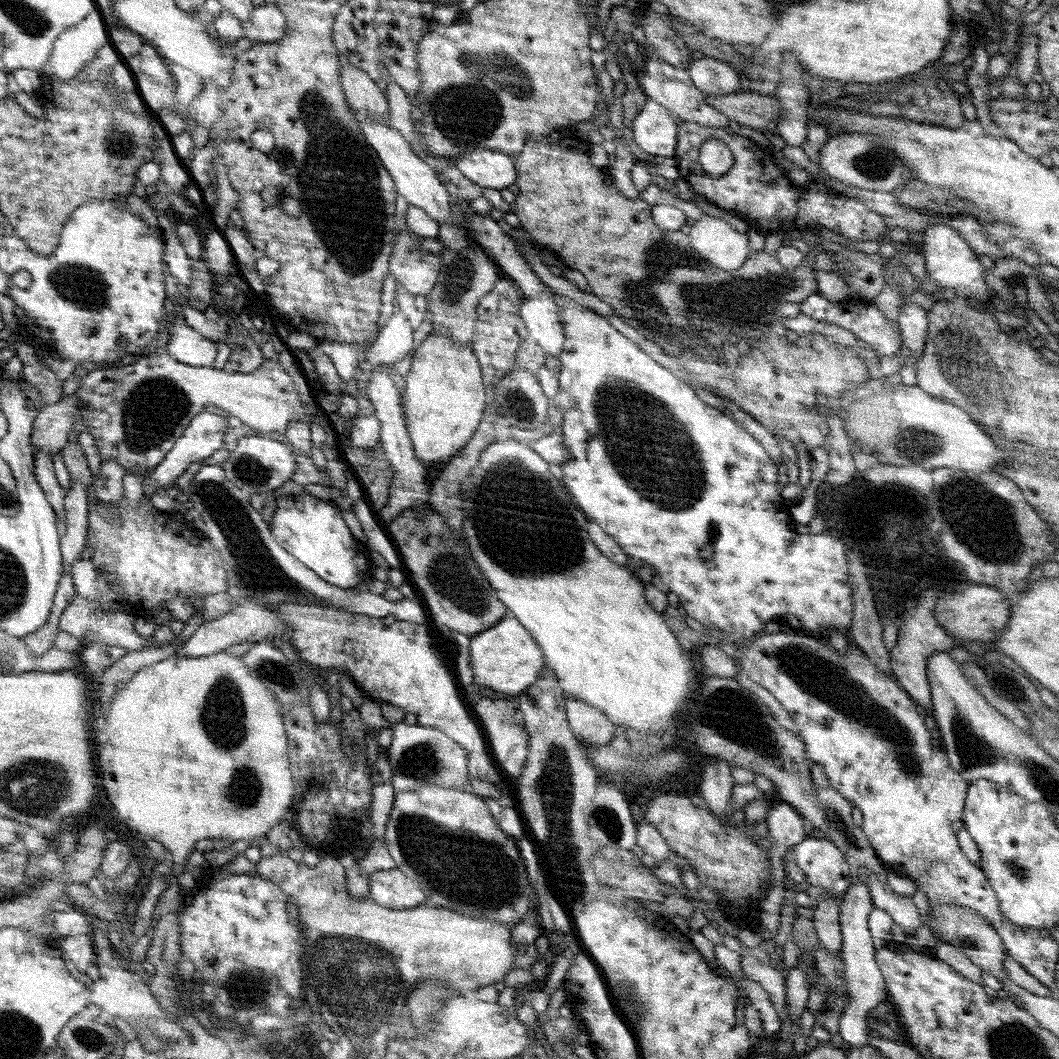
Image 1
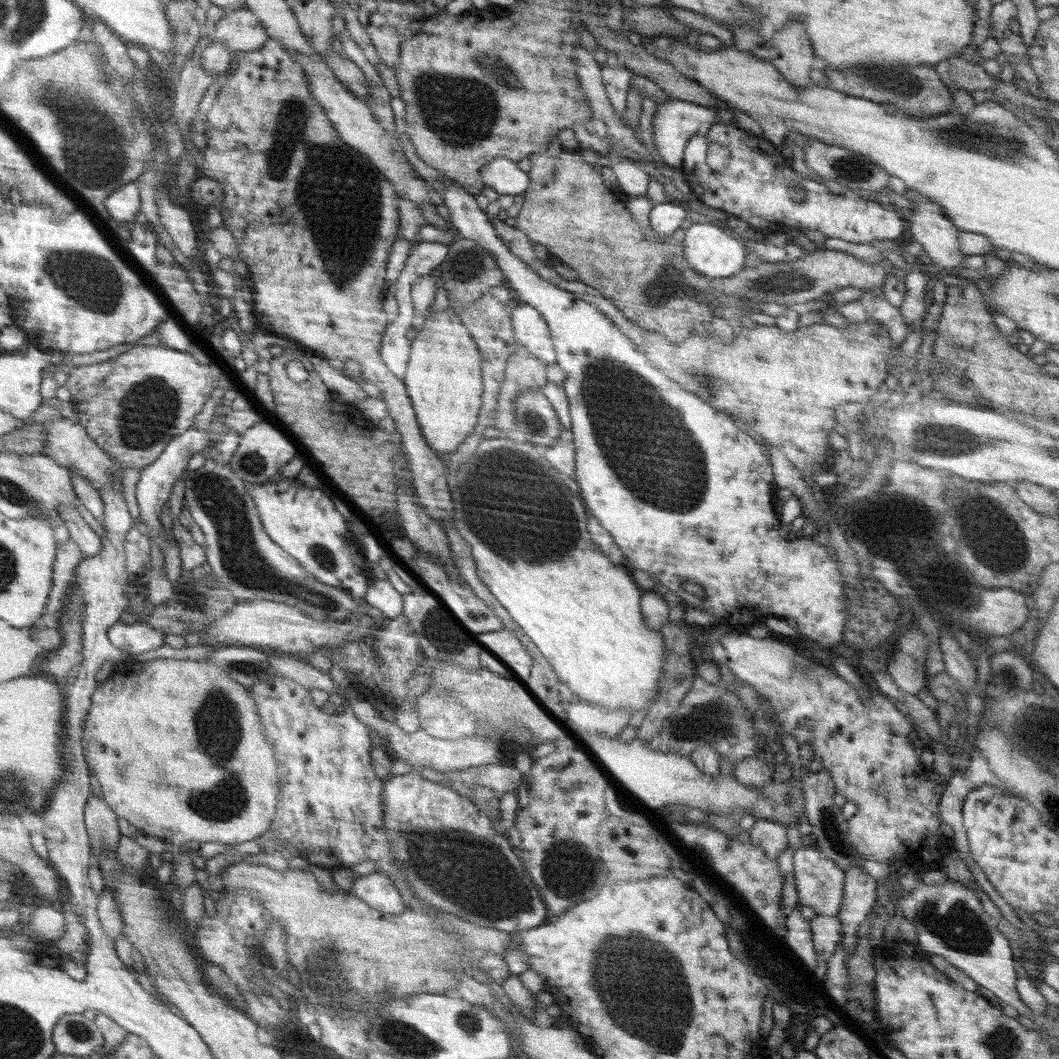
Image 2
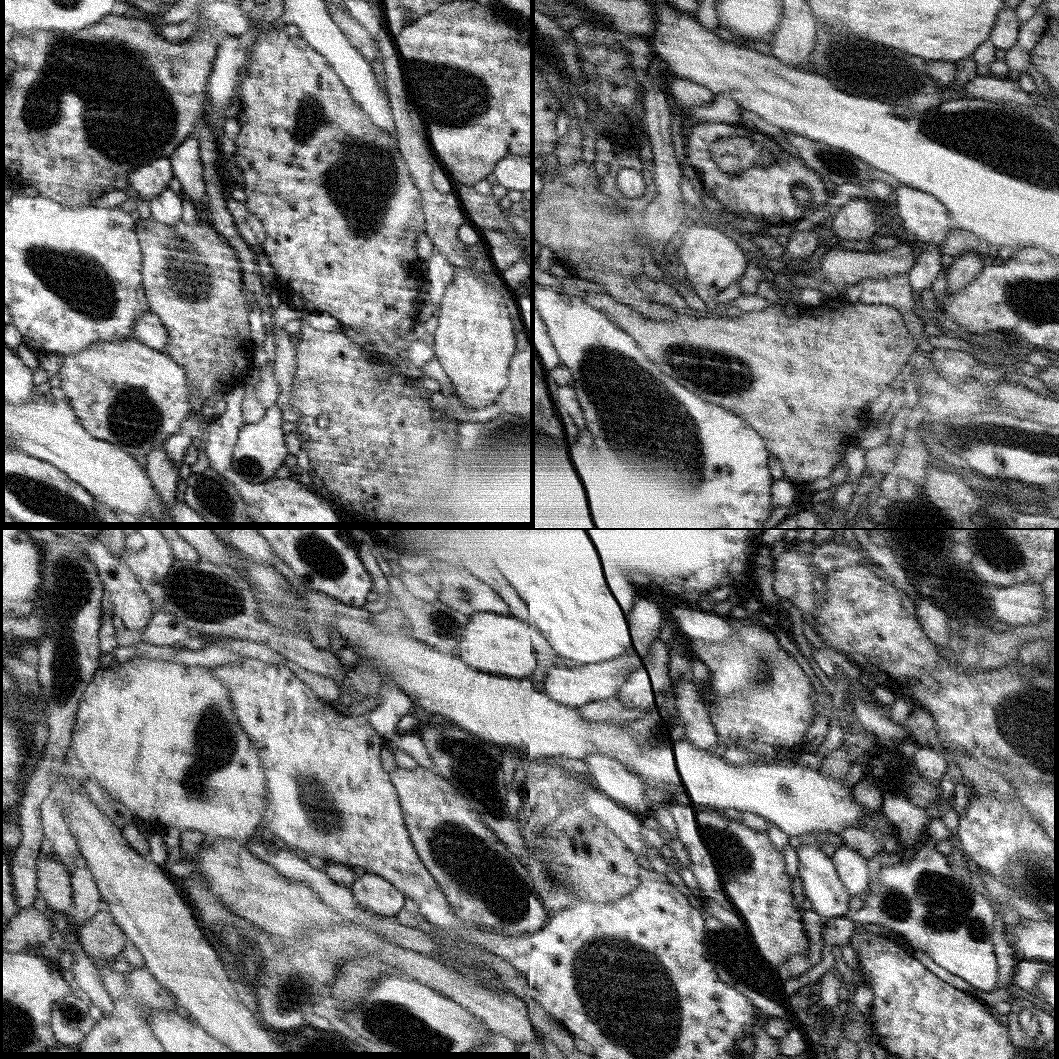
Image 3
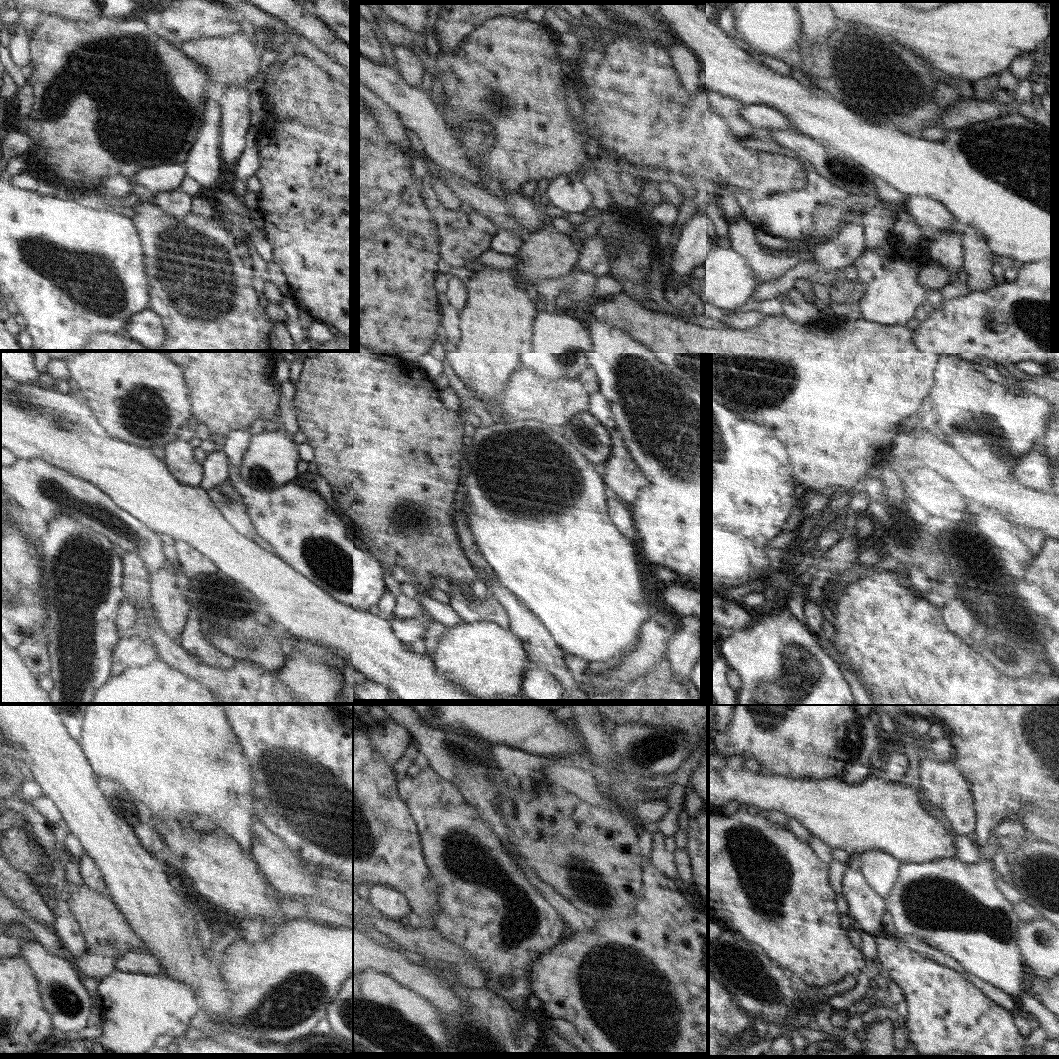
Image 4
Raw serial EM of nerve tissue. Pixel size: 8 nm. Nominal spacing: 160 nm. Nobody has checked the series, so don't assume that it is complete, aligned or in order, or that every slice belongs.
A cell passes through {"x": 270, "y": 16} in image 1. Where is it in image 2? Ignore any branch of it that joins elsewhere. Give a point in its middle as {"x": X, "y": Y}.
{"x": 241, "y": 30}

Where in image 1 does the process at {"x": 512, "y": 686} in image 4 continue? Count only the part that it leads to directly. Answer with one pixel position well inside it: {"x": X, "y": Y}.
{"x": 505, "y": 658}

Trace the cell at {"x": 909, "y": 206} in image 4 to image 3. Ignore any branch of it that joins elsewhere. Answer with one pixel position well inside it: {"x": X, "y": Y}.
{"x": 922, "y": 214}

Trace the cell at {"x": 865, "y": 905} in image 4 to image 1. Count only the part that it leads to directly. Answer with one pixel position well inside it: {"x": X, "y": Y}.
{"x": 824, "y": 865}

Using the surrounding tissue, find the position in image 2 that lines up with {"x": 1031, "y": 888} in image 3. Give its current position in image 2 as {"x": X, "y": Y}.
{"x": 1038, "y": 890}

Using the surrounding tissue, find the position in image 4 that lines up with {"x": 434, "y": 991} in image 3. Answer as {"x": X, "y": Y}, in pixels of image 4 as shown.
{"x": 437, "y": 999}

